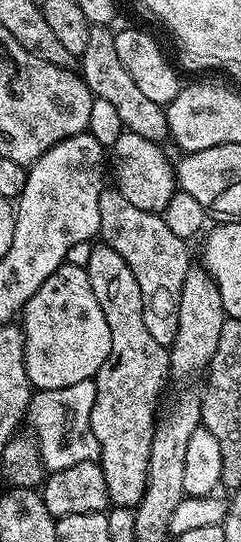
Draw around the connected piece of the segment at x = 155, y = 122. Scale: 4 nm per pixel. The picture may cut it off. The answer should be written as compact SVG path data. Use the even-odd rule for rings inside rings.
M91 27L89 44L85 44L85 52L81 56L81 77L94 97L109 100L109 104L117 108L124 131L137 133L138 136L147 137L158 144L163 142L162 138L168 137L166 109L153 104L153 100L147 99L138 90L137 84L133 84L129 72L125 72L125 68L122 67L121 60L117 60L115 36L108 27Z

